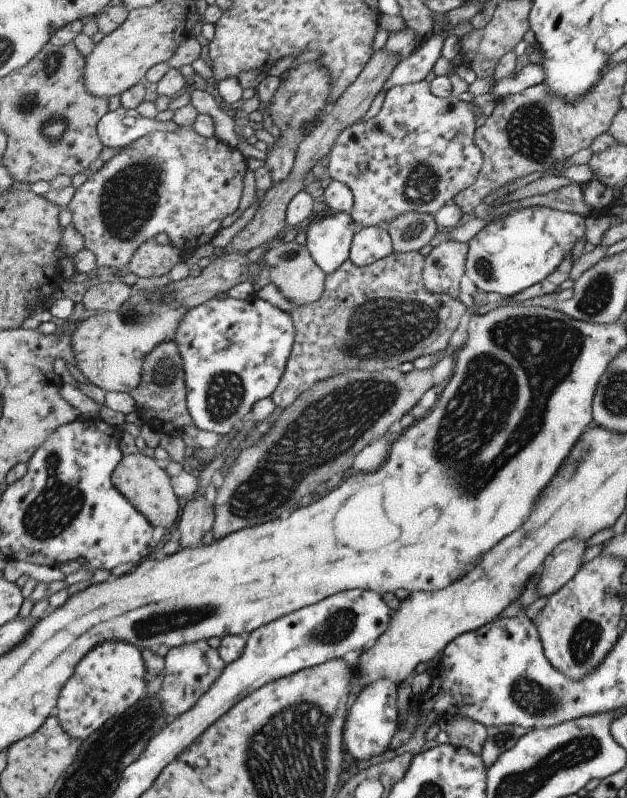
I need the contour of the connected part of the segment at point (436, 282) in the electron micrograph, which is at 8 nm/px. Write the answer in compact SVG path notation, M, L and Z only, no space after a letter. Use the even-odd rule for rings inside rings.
M441 241L433 247L421 270L423 288L431 294L447 294L458 298L459 281L465 272L465 257L468 243L459 241Z

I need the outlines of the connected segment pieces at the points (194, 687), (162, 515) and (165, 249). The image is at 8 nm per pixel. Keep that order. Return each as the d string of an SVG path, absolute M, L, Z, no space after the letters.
M195 641L171 647L164 656L163 681L159 689L162 709L166 715L175 718L191 708L219 676L225 665L217 649L209 647L206 641Z
M140 452L123 456L113 469L110 481L153 528L161 526L167 530L175 522L179 503L174 495L170 478L165 473L163 465L155 458L144 456Z
M154 239L142 242L126 264L126 273L131 277L161 276L168 274L178 262L179 249L167 244L155 243Z

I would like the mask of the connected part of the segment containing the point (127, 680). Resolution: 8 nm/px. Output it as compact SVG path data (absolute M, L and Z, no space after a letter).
M103 642L95 650L89 650L79 660L79 664L73 670L73 676L67 680L67 684L64 684L59 691L53 716L57 717L59 726L69 737L82 741L89 734L95 732L106 720L127 711L127 708L144 696L143 675L145 673L142 656L135 646L125 644L125 642Z

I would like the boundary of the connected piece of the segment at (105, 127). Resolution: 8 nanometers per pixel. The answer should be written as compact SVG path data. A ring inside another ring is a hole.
M121 106L107 111L96 124L96 135L103 146L121 148L135 139L153 131L179 132L178 127L170 120L155 121L142 118L135 109L126 109Z

